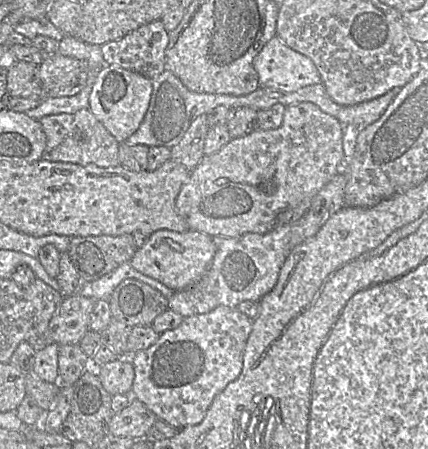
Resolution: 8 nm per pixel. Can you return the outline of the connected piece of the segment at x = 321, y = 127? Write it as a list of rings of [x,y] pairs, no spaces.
[[[302,102],[298,103],[295,105],[290,105],[288,107],[285,107],[285,112],[283,116],[283,121],[282,124],[280,125],[279,128],[275,130],[256,130],[253,131],[245,136],[242,136],[240,138],[232,139],[229,143],[227,143],[225,146],[223,146],[218,152],[212,154],[212,155],[204,155],[204,157],[201,159],[201,161],[193,168],[191,169],[190,176],[188,180],[183,184],[175,202],[175,207],[177,213],[186,221],[188,224],[189,228],[191,230],[196,230],[198,232],[207,234],[211,237],[225,237],[225,238],[234,238],[234,237],[240,237],[248,233],[268,233],[270,232],[275,226],[283,226],[283,225],[278,225],[278,216],[281,212],[283,211],[291,211],[292,212],[292,217],[291,217],[291,222],[295,222],[299,220],[308,210],[308,208],[311,205],[312,199],[314,196],[329,182],[331,181],[339,172],[344,170],[344,152],[343,152],[343,125],[333,116],[324,113],[321,111],[316,105],[308,102]]]

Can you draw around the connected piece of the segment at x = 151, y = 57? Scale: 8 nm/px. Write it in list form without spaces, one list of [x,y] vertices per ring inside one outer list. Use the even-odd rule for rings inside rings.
[[[155,20],[138,27],[120,39],[103,44],[101,51],[106,64],[120,66],[153,80],[165,70],[168,42],[169,32],[161,20]]]

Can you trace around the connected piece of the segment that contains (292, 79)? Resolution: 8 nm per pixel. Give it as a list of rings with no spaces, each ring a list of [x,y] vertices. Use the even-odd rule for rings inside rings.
[[[276,35],[253,61],[260,87],[284,92],[322,83],[313,61],[286,46]]]

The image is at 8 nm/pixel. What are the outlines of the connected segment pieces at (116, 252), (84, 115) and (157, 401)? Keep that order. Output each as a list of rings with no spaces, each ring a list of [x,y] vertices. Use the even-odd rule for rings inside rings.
[[[132,234],[71,237],[67,254],[84,283],[129,263],[138,250]]]
[[[89,109],[73,113],[48,115],[39,119],[46,136],[41,159],[50,162],[67,162],[82,166],[115,167],[119,163],[119,142],[107,131]]]
[[[219,306],[209,313],[184,318],[177,328],[161,333],[149,348],[129,356],[135,371],[130,395],[144,403],[158,419],[176,429],[199,424],[215,396],[240,375],[252,321],[237,307],[228,306]]]

